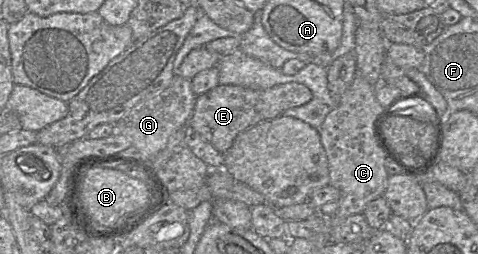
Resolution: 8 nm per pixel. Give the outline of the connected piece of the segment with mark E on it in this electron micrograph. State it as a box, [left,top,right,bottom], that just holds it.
[191,83,312,154]

